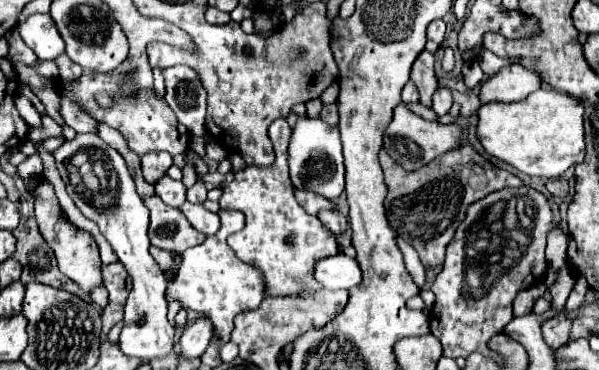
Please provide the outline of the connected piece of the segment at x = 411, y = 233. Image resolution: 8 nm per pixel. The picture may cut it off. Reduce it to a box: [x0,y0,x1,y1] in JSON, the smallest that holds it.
[380,145,522,267]

